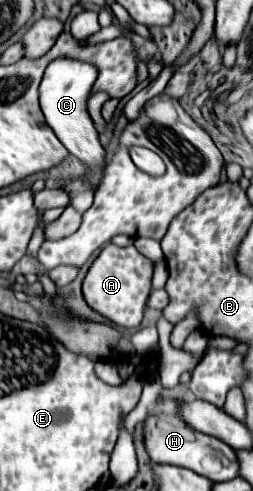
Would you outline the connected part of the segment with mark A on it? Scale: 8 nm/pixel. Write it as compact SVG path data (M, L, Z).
M107 244L83 280L83 296L93 310L111 322L123 328L137 328L141 324L143 308L151 292L151 278L153 262L139 254L135 246L119 248L115 244Z

